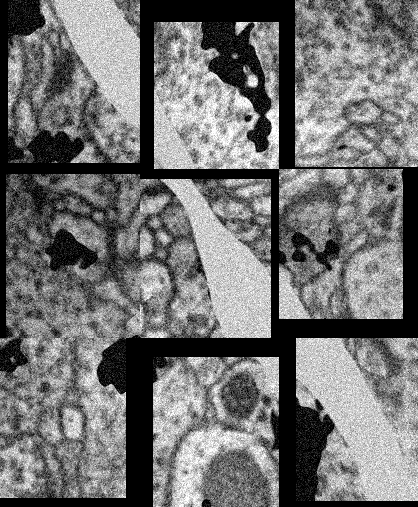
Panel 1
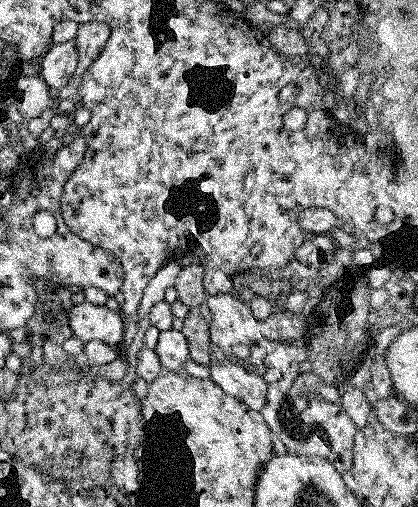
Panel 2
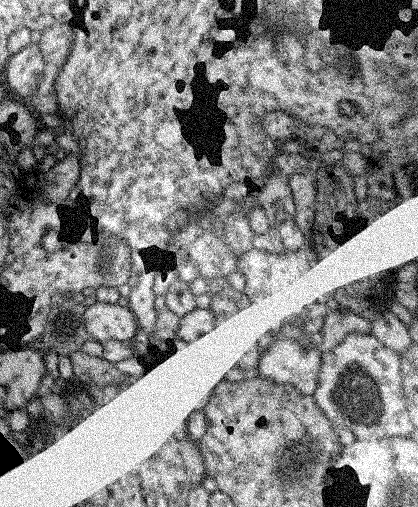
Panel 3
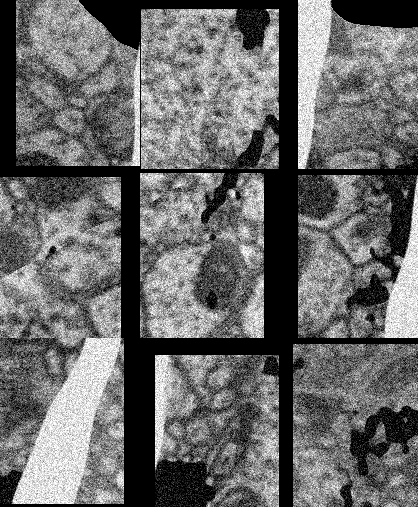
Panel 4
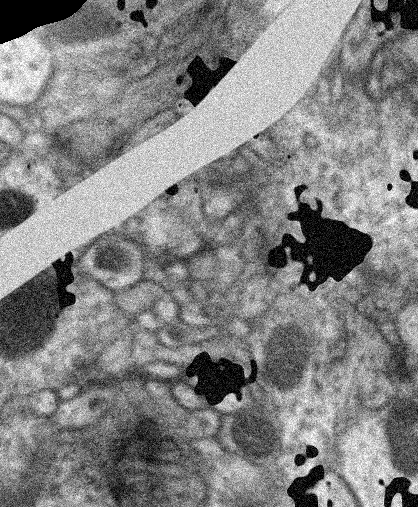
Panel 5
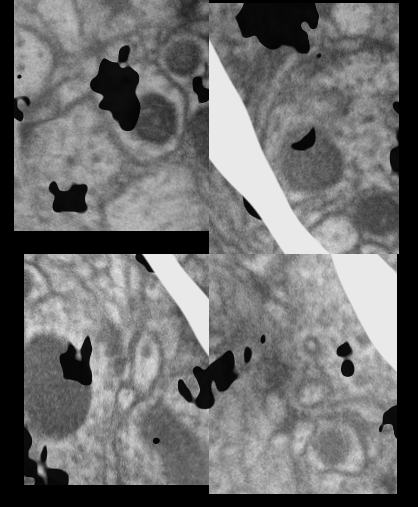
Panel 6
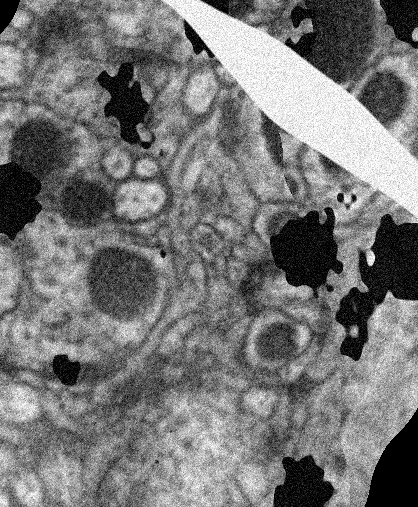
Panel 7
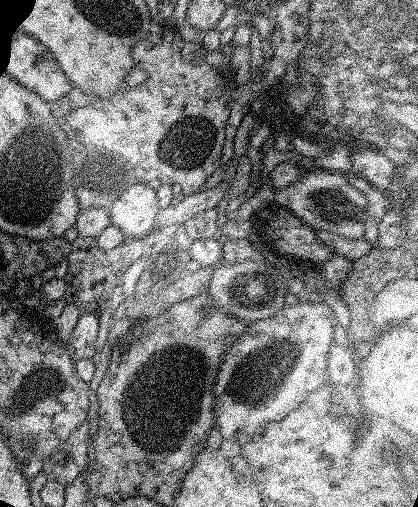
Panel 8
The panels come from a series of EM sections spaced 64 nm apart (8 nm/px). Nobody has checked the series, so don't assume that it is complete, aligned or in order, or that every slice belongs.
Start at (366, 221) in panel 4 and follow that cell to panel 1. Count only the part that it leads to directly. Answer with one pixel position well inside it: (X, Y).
(207, 367)

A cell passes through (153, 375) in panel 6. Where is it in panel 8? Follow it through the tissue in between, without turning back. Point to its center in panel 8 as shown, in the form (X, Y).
(85, 333)

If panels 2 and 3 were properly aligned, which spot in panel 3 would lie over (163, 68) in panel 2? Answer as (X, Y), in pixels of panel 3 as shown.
(99, 30)

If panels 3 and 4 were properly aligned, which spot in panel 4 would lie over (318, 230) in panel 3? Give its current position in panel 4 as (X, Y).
(320, 158)

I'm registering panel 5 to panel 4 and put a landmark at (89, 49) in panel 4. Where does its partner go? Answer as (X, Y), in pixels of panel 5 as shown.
(29, 67)

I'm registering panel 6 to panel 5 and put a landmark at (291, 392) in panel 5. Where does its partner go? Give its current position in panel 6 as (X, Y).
(347, 168)

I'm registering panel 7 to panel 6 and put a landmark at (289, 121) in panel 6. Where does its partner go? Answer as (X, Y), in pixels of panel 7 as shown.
(127, 324)

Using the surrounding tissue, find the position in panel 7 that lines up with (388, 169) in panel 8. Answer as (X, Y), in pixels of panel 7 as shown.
(267, 412)

